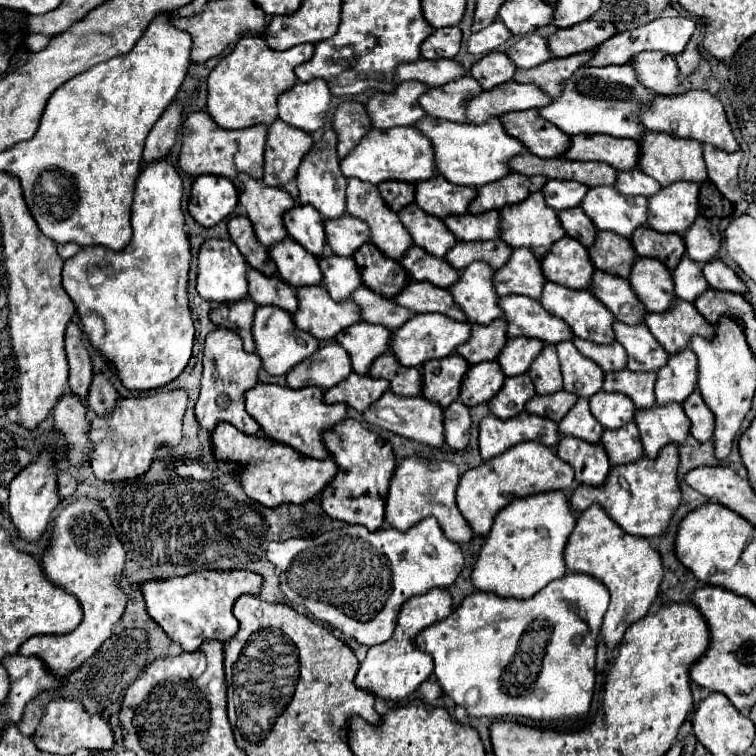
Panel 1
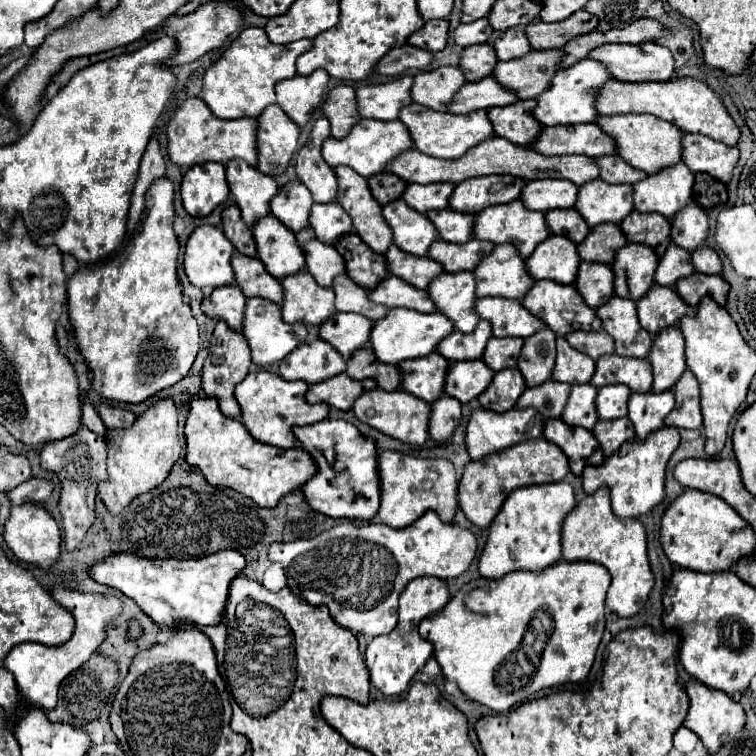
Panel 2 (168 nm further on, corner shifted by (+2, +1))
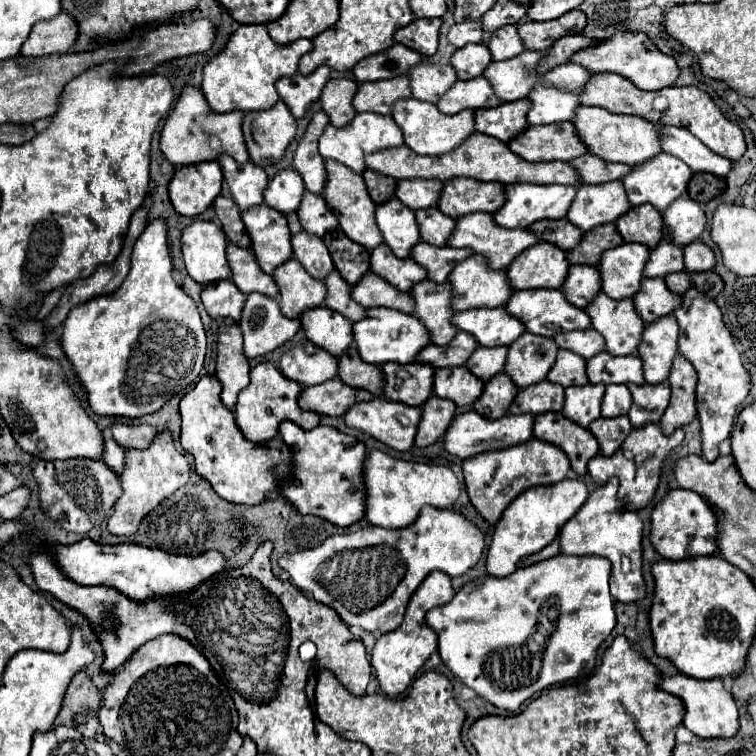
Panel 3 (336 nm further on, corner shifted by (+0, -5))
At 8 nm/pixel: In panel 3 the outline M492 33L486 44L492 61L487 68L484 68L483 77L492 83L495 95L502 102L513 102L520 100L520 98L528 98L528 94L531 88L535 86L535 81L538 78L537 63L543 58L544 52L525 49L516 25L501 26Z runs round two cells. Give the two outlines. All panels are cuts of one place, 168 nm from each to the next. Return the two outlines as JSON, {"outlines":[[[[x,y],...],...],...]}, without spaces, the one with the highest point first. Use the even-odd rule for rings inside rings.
{"outlines":[[[[516,25],[501,26],[492,33],[486,44],[492,61],[509,60],[525,50]]],[[[525,49],[509,60],[491,61],[487,68],[484,68],[482,75],[492,83],[495,95],[502,102],[528,98],[538,78],[537,63],[543,56],[544,52]]]]}

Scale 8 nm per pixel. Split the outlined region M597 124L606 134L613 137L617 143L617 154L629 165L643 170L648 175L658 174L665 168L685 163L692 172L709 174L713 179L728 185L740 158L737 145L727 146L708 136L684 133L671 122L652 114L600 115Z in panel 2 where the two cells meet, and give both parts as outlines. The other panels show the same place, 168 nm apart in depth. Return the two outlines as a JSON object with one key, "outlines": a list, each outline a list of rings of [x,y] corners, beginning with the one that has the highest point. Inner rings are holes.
{"outlines":[[[[618,114],[615,116],[600,115],[599,127],[612,136],[617,143],[617,154],[648,175],[661,173],[661,170],[683,163],[684,132],[652,114]]],[[[684,133],[683,163],[694,173],[709,174],[728,185],[739,160],[739,148],[727,146],[708,136]]]]}

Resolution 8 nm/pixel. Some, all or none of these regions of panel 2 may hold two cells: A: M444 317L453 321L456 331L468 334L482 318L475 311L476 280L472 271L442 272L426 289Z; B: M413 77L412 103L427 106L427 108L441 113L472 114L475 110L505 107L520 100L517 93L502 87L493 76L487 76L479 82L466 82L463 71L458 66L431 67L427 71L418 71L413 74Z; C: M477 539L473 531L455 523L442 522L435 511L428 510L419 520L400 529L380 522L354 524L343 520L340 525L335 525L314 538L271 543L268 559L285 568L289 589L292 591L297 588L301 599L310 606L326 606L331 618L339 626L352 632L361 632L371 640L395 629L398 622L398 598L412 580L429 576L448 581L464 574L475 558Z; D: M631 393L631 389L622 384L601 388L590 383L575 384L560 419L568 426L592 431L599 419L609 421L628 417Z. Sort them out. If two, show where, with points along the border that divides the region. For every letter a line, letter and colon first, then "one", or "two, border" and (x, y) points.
A: one
B: two, border (466, 83), (452, 98), (448, 111)
C: one
D: two, border (598, 388), (594, 397), (594, 406), (599, 418)

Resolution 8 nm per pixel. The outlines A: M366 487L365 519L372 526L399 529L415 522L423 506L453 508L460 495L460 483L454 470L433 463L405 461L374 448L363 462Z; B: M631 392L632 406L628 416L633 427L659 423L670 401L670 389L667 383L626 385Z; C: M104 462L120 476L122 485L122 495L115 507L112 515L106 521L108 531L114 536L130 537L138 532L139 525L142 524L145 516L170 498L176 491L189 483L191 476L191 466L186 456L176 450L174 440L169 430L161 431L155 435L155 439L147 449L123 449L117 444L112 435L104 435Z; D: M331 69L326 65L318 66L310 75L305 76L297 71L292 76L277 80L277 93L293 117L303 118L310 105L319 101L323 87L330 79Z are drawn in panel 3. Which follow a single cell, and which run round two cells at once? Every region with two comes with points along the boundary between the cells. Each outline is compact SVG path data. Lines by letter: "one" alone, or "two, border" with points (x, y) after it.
A: one
B: one
C: two, border (125, 449), (125, 465), (121, 470), (120, 477)
D: one

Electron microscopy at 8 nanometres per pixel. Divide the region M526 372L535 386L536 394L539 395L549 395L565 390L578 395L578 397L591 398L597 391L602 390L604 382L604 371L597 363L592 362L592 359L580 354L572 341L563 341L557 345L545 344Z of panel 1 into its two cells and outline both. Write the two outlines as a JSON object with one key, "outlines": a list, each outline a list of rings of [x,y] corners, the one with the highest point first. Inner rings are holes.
{"outlines":[[[[572,341],[557,343],[558,361],[562,373],[563,390],[578,397],[591,398],[602,390],[604,371],[597,363],[576,350]]],[[[545,344],[543,350],[526,372],[535,386],[536,394],[549,395],[563,390],[562,373],[556,345]]]]}

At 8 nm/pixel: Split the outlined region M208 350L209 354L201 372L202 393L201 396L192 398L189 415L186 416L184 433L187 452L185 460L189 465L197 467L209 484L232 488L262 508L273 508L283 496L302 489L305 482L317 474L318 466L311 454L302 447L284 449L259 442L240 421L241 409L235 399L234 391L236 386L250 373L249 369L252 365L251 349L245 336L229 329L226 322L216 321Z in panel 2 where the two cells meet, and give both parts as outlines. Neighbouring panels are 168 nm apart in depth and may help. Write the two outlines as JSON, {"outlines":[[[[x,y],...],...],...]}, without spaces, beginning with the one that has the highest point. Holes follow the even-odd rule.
{"outlines":[[[[216,321],[213,336],[211,336],[209,354],[201,372],[201,396],[217,399],[219,410],[227,418],[240,420],[241,409],[234,391],[240,382],[246,378],[252,365],[251,349],[242,333],[229,329],[226,322]]],[[[193,397],[186,417],[185,460],[189,465],[197,467],[209,484],[232,488],[262,508],[277,506],[283,496],[302,489],[317,474],[318,466],[304,448],[284,449],[259,442],[242,421],[222,414],[217,399]]]]}

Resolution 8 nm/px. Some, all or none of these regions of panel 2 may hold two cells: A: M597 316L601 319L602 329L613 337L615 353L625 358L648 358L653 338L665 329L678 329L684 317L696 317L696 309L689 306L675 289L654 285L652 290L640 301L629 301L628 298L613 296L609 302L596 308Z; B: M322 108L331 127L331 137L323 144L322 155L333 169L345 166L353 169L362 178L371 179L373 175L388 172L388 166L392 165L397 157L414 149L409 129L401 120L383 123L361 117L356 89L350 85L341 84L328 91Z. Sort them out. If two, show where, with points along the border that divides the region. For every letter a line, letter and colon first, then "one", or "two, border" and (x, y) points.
A: two, border (636, 303), (635, 308), (638, 321), (652, 335)
B: two, border (362, 117), (340, 139), (331, 137)

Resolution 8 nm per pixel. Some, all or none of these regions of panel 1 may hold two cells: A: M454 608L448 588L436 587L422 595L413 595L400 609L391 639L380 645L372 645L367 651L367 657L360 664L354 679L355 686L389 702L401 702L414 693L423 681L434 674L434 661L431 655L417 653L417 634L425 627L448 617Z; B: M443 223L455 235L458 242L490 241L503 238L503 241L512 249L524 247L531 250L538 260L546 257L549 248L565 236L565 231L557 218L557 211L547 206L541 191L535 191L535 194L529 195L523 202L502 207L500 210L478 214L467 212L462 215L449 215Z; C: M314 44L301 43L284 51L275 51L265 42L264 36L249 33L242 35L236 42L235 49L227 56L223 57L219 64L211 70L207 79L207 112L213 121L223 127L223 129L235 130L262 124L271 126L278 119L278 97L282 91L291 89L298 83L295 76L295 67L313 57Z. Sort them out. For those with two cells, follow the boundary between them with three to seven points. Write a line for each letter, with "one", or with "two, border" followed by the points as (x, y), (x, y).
A: one
B: two, border (500, 210), (500, 224), (500, 237)
C: one

